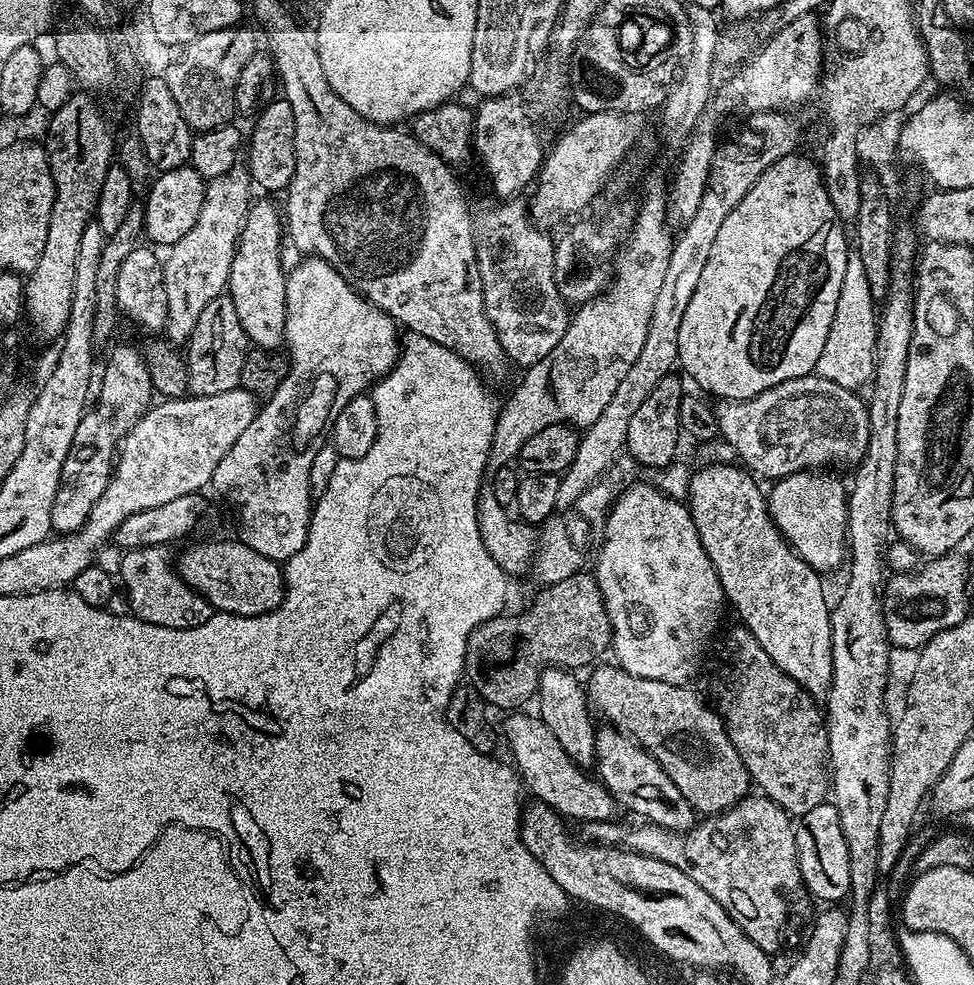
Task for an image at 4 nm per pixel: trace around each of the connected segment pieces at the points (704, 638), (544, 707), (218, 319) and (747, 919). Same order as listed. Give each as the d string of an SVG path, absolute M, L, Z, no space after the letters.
M638 484L632 487L631 490L625 489L617 497L617 500L612 503L612 508L608 511L608 521L604 524L603 537L599 541L599 544L601 543L600 553L596 556L594 575L598 582L598 590L602 592L606 614L610 618L610 626L612 627L610 652L611 655L616 655L614 657L615 663L638 678L648 678L654 682L670 682L671 684L688 686L693 683L692 679L695 678L696 671L700 668L700 659L704 656L704 647L707 646L708 639L712 636L712 631L720 624L720 611L726 608L726 601L718 574L714 570L706 550L702 550L702 542L698 538L698 530L694 530L692 514L688 511L687 503L671 498L668 493L661 492L653 485L652 488L648 484Z
M549 666L540 673L538 715L546 722L546 726L550 726L550 734L554 734L558 742L562 742L562 750L570 754L570 758L576 765L588 770L596 762L596 728L588 717L590 705L585 685L576 676L579 675L575 671L555 666Z
M228 295L214 298L206 306L206 310L202 310L192 337L186 342L187 348L188 392L191 395L226 394L226 390L240 387L242 362L246 362L250 345L246 330L242 330L242 322L238 322L234 302Z
M749 794L743 800L736 801L736 805L726 809L725 812L717 812L701 820L704 821L701 824L699 821L683 834L677 834L671 828L659 828L651 822L641 823L641 828L627 828L624 824L616 824L615 819L589 820L579 825L581 832L579 835L593 844L619 846L629 852L637 852L643 856L661 860L670 866L678 866L682 874L698 882L698 886L702 886L702 890L706 890L706 894L710 894L710 898L714 898L718 906L728 911L728 917L762 951L776 954L792 907L806 896L804 878L800 873L800 863L796 853L796 829L793 817L789 816L785 808L778 806L767 796Z

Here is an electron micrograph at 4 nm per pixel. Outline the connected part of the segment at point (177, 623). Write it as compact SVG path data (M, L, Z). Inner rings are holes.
M161 546L159 548L134 548L123 553L124 556L120 560L120 576L118 572L118 580L121 585L124 584L128 587L128 604L130 607L131 615L135 616L137 620L146 622L147 624L153 624L154 626L166 626L167 628L193 628L194 626L202 626L202 622L209 620L211 616L214 615L214 609L208 601L203 600L196 591L193 590L189 584L176 572L174 567L174 556L171 556L169 549L167 547Z

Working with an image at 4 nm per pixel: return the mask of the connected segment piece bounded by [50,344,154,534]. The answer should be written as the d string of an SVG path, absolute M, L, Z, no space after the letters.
M128 344L118 345L109 354L104 377L100 380L100 405L85 411L78 422L78 430L74 430L74 442L70 442L70 450L66 450L58 494L54 494L54 510L50 510L53 533L77 532L86 518L90 518L94 502L102 498L112 477L114 461L118 456L118 441L142 419L153 400L150 370L144 364L142 352Z

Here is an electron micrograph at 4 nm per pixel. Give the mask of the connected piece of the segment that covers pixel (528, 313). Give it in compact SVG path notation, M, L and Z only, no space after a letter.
M512 198L507 202L496 202L493 208L488 208L485 212L476 212L474 216L474 223L472 225L472 233L474 234L474 242L476 243L476 261L478 262L478 270L482 278L482 290L484 291L484 309L488 315L488 320L494 326L494 330L498 334L498 342L502 342L502 350L508 355L509 361L513 365L521 364L527 366L529 364L536 364L542 358L546 358L546 354L550 354L550 350L554 350L554 346L558 346L558 342L562 342L562 334L566 334L568 329L568 322L570 319L570 308L563 297L560 296L558 286L555 285L555 248L553 237L547 236L549 234L543 227L537 226L527 207L524 208L519 204L519 199Z

